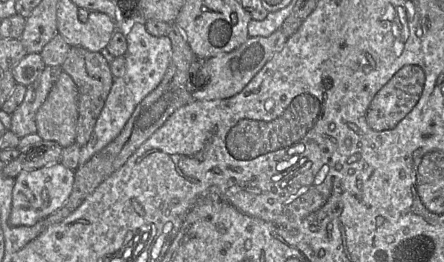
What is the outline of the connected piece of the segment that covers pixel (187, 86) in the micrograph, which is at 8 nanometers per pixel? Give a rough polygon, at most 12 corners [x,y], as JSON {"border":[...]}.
{"border":[[170,23],[162,81],[119,135],[75,170],[73,190],[45,228],[73,213],[198,90],[196,56]]}

